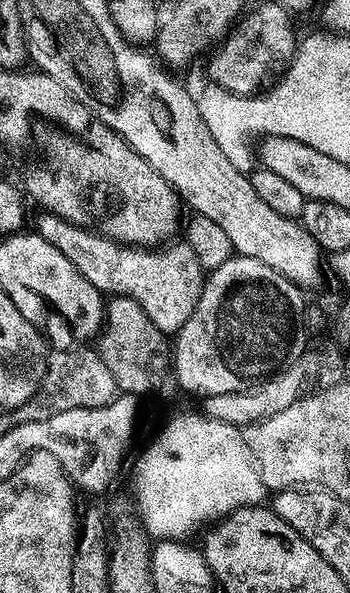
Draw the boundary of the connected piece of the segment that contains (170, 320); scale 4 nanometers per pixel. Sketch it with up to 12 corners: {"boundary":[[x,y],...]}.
{"boundary":[[47,211],[34,225],[104,295],[175,335],[206,271],[187,240],[121,245]]}

